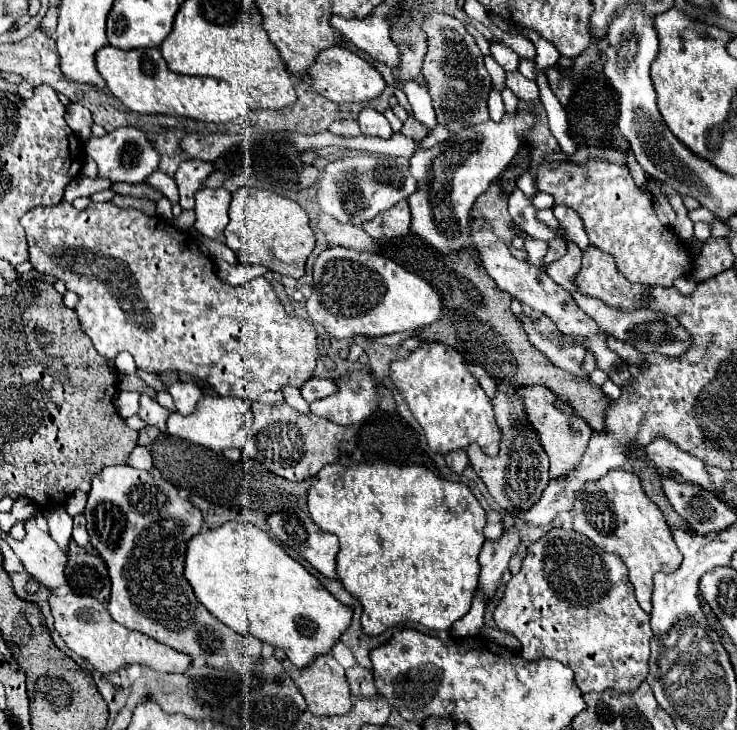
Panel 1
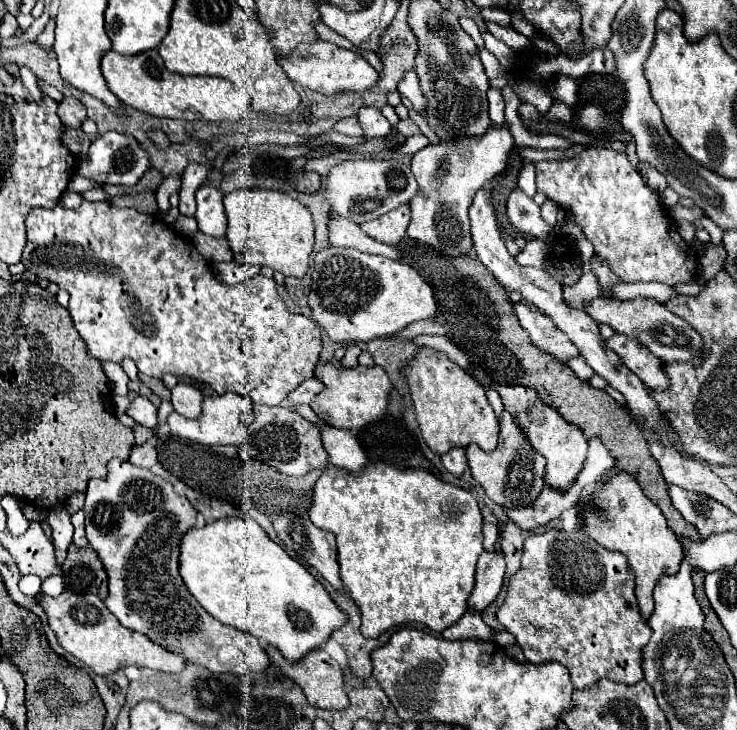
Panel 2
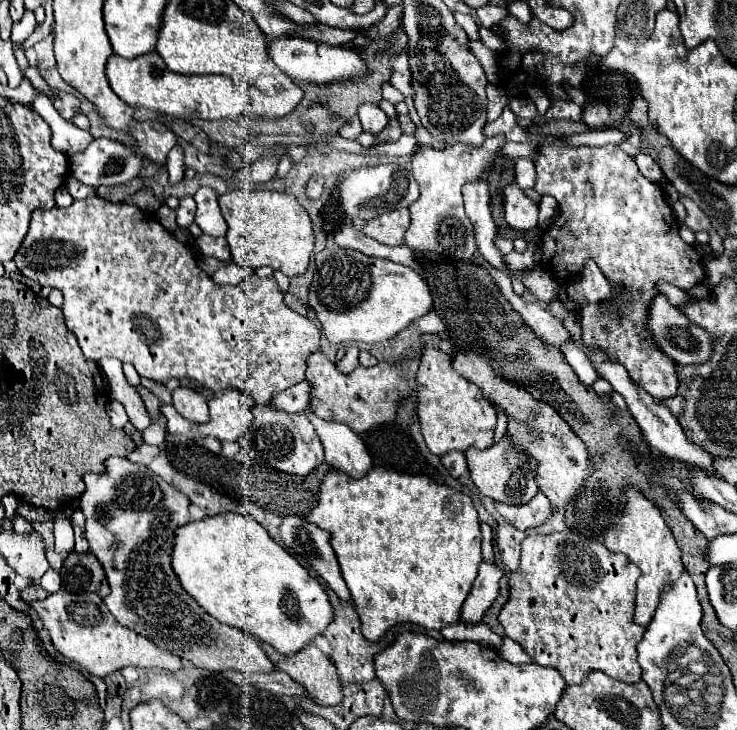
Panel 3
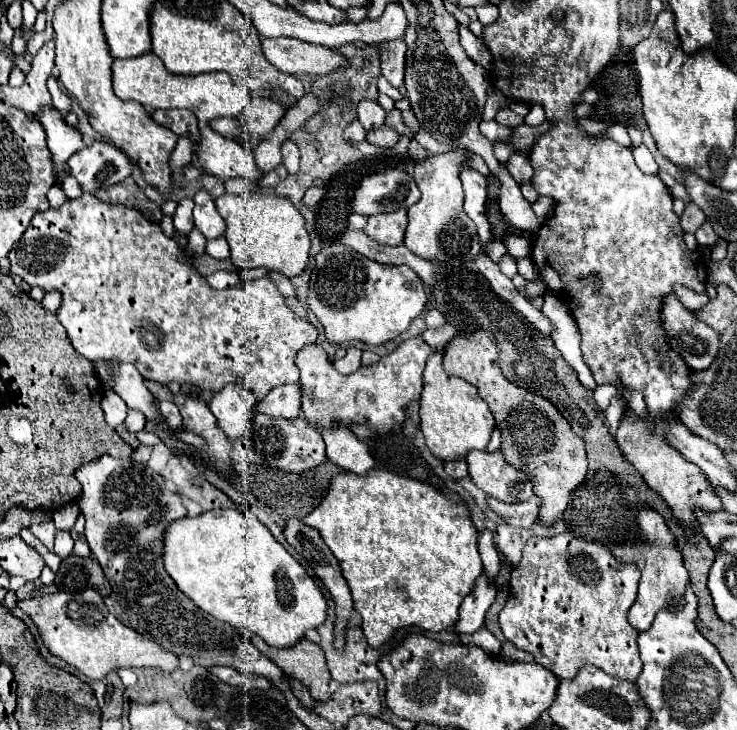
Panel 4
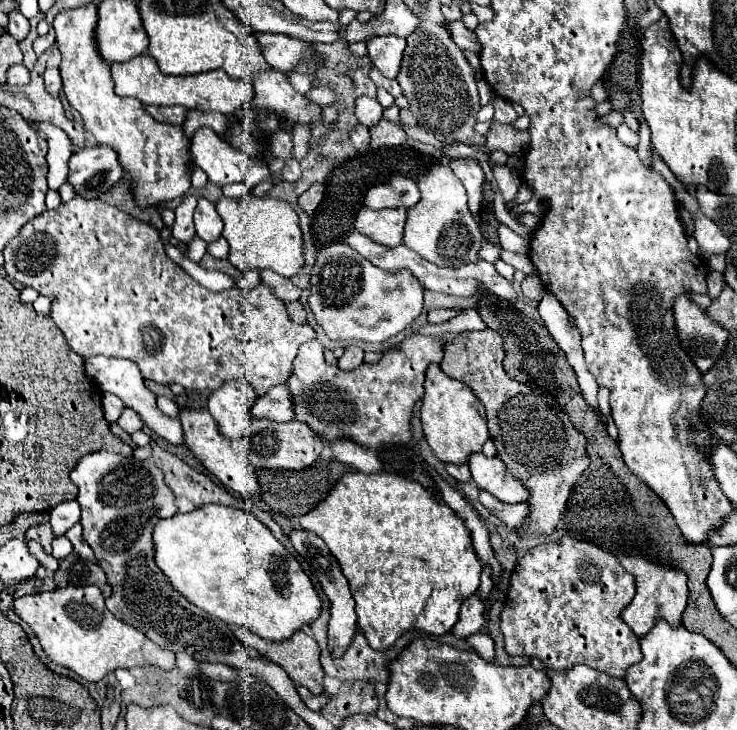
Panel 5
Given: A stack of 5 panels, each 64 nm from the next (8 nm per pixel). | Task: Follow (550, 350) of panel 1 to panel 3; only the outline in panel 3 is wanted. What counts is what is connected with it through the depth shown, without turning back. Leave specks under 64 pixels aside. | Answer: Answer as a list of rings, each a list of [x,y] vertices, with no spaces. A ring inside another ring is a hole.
[[[488,268],[494,282],[500,286],[502,296],[512,304],[512,308],[522,316],[524,324],[532,328],[532,332],[544,342],[544,344],[552,344],[556,348],[562,348],[562,344],[566,344],[570,340],[568,332],[564,330],[564,326],[552,316],[552,312],[540,304],[534,302],[524,302],[520,296],[514,294],[512,284],[508,282],[508,276],[500,276],[500,272],[496,272],[496,268]]]

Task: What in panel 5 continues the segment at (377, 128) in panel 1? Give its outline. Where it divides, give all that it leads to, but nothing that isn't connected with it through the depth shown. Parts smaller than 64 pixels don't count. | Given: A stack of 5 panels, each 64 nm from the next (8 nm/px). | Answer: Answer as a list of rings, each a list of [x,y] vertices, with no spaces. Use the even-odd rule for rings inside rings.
[[[360,96],[356,100],[356,118],[360,124],[364,124],[366,128],[376,126],[382,120],[382,106],[378,104],[378,100],[372,100],[368,96]]]

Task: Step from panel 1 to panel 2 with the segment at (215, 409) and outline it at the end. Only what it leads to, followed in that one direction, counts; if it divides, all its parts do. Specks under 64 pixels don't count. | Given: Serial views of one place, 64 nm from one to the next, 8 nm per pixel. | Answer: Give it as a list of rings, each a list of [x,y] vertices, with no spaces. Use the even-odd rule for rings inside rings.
[[[236,392],[222,394],[216,398],[204,398],[202,414],[196,420],[184,418],[178,412],[172,412],[168,416],[170,434],[176,438],[184,438],[190,442],[206,444],[206,446],[242,446],[248,440],[248,426],[252,424],[252,402],[246,396],[240,396]]]

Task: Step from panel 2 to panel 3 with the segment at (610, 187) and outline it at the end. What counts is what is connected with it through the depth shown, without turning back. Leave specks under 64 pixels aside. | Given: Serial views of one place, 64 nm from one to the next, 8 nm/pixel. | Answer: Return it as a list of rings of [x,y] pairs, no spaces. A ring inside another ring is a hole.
[[[616,144],[602,148],[540,146],[536,164],[538,194],[554,196],[560,216],[542,236],[544,266],[558,278],[576,276],[586,258],[592,258],[608,282],[644,290],[658,280],[666,280],[682,290],[704,278],[698,252],[678,236],[678,222],[666,200],[666,192],[646,180],[634,158]]]

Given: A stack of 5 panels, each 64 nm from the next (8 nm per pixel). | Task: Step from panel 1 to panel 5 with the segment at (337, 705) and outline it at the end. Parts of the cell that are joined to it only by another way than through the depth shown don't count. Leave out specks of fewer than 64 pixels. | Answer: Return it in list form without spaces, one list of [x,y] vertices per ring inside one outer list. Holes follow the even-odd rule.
[[[232,626],[232,632],[234,632],[246,646],[252,646],[252,648],[258,650],[264,658],[268,658],[268,660],[276,662],[278,666],[282,666],[282,668],[288,672],[288,676],[290,676],[296,684],[306,686],[306,688],[308,688],[312,694],[316,694],[316,696],[320,696],[320,694],[324,692],[324,668],[322,668],[322,664],[320,664],[320,648],[318,648],[316,640],[310,638],[306,632],[302,632],[302,630],[296,632],[296,636],[292,636],[292,640],[286,640],[284,644],[266,642],[266,640],[262,640],[260,636],[256,636],[254,632],[248,632],[246,628],[236,628],[236,626]]]

